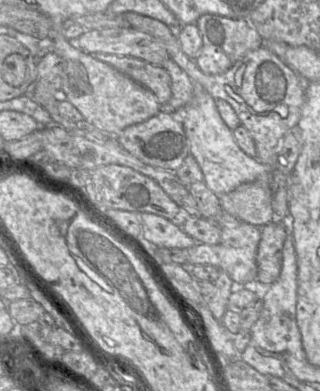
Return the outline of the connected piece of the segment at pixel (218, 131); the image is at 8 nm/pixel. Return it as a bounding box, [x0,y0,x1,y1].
[174,86,272,195]

